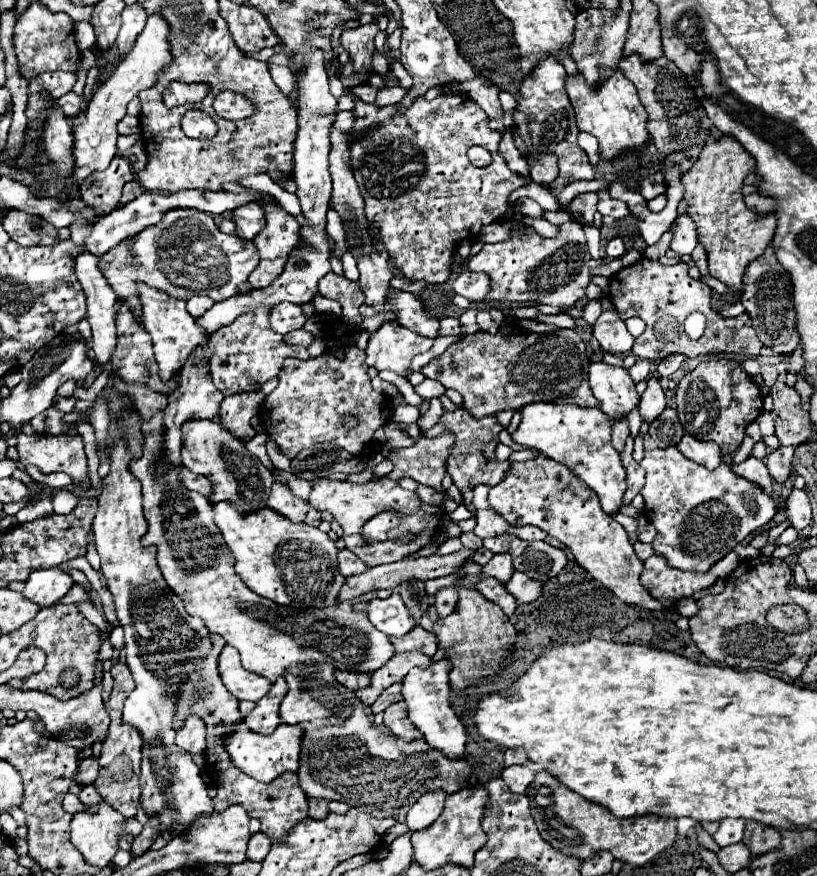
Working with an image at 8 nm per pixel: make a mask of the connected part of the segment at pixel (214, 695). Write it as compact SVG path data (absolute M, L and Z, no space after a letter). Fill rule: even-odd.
M217 634L215 636L215 648L207 654L207 660L203 662L203 666L199 666L199 672L195 672L195 676L189 676L187 678L187 684L183 684L183 692L179 692L179 704L177 704L177 718L175 718L175 724L173 728L177 730L179 724L183 724L183 720L191 714L197 714L203 718L203 722L211 728L211 726L217 726L217 724L225 724L225 726L233 726L241 720L239 716L239 710L237 710L237 700L235 696L231 696L231 692L227 692L227 688L223 686L223 682L219 680L219 674L217 674L217 656L221 652L221 648L225 646L225 640Z

